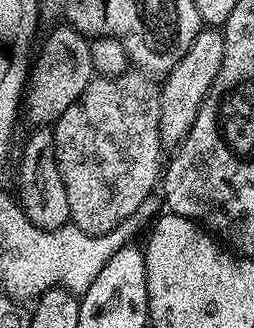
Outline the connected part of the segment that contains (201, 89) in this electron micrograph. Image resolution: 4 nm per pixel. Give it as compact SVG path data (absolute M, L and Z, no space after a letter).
M203 28L198 36L189 44L189 50L177 64L162 79L159 95L161 96L161 124L159 125L159 139L164 147L174 148L183 141L183 137L197 120L197 112L213 84L217 80L217 72L223 67L225 56L225 40L222 29Z

